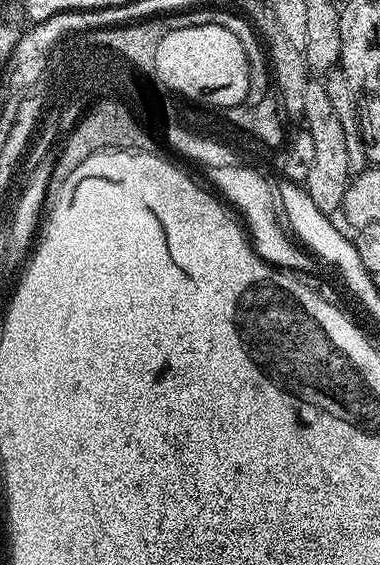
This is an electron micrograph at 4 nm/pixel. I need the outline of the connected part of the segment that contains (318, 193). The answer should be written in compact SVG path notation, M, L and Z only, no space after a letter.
M311 82L308 90L304 90L304 115L306 128L312 134L312 143L316 149L316 158L308 170L304 187L308 198L312 198L316 210L320 210L325 216L333 217L341 209L352 173L348 166L348 142L344 134L344 126L340 126L340 121L336 118L325 83Z

